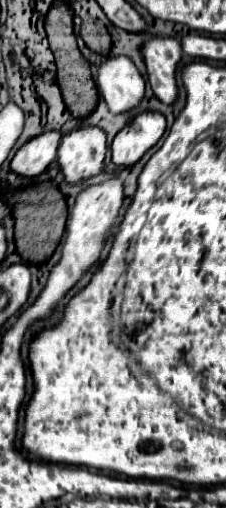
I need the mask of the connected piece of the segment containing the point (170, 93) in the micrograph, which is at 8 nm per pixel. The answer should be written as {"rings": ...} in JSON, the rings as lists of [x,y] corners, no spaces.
{"rings":[[[153,37],[143,47],[147,77],[155,97],[165,103],[173,105],[177,101],[177,65],[183,57],[181,43],[171,37]]]}

